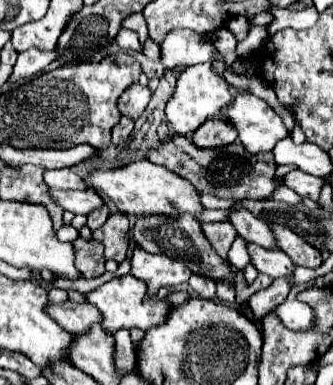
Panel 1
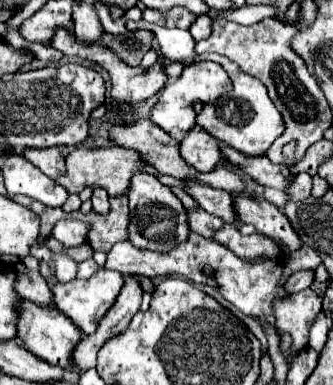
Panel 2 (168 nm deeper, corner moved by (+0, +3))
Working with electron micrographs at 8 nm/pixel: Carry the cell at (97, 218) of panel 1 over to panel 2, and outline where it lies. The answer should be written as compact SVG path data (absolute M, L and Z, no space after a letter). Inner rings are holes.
M95 188L91 202L93 202L93 210L95 212L99 212L99 214L107 214L109 212L109 196L107 196L105 190Z

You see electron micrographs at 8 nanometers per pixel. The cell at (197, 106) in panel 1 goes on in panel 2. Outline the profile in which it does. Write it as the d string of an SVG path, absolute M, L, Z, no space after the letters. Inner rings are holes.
M201 62L201 64L189 64L181 78L177 80L171 80L161 96L159 96L159 102L153 104L151 112L149 112L149 120L157 126L161 126L163 130L171 132L171 130L183 130L183 132L189 132L193 126L195 126L195 110L191 108L193 102L201 102L201 104L207 104L207 102L213 102L217 96L223 94L223 68L215 62Z

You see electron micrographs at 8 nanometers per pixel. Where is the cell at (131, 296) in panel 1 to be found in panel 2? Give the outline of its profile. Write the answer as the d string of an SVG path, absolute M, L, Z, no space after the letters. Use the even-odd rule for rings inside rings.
M99 268L91 278L87 280L71 280L67 284L57 282L51 290L53 290L53 306L65 314L73 324L77 324L77 328L83 334L93 334L97 328L97 322L101 320L101 316L105 316L105 312L109 310L109 306L113 306L115 298L119 296L123 286L123 276L105 268Z

